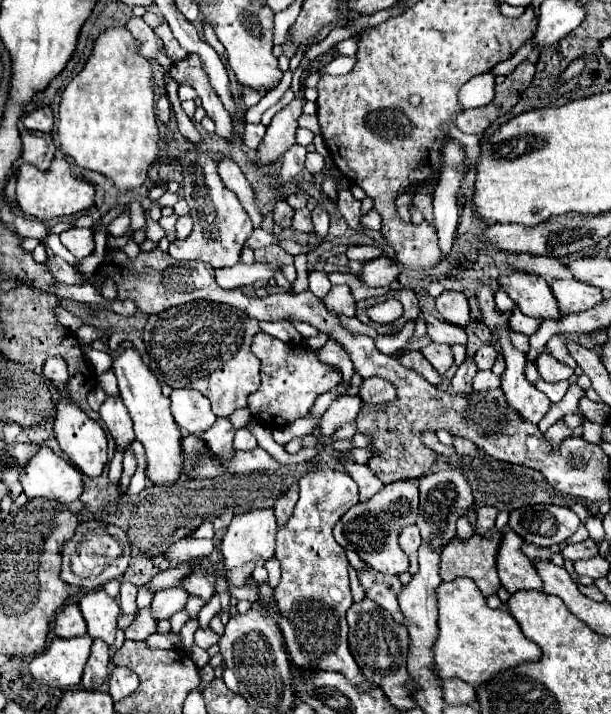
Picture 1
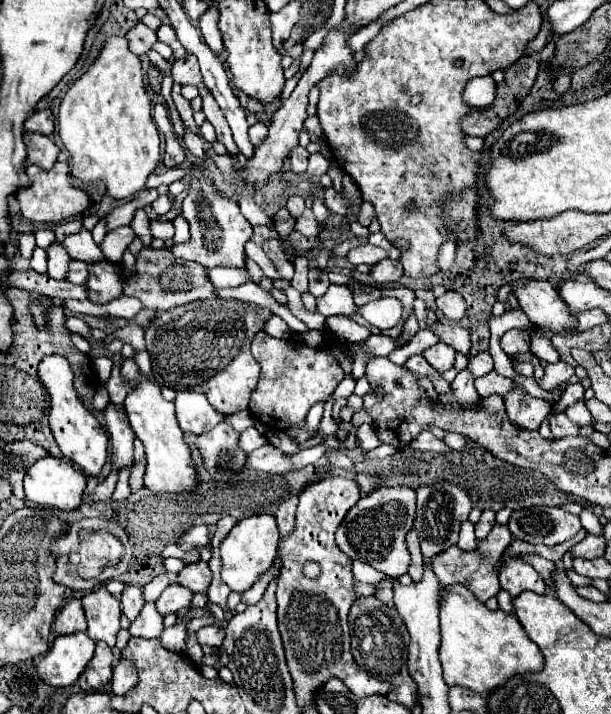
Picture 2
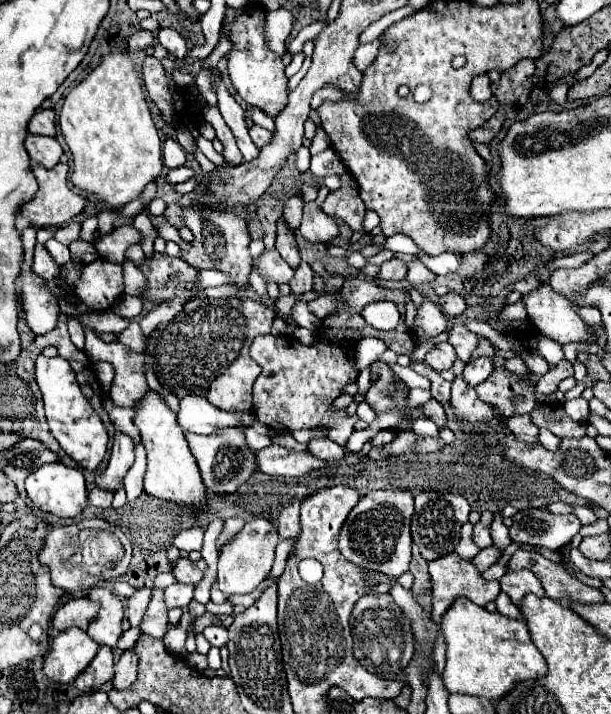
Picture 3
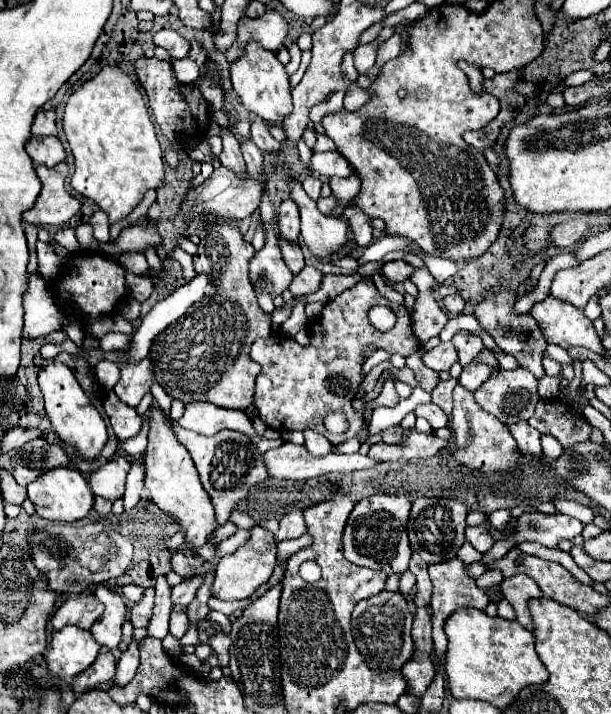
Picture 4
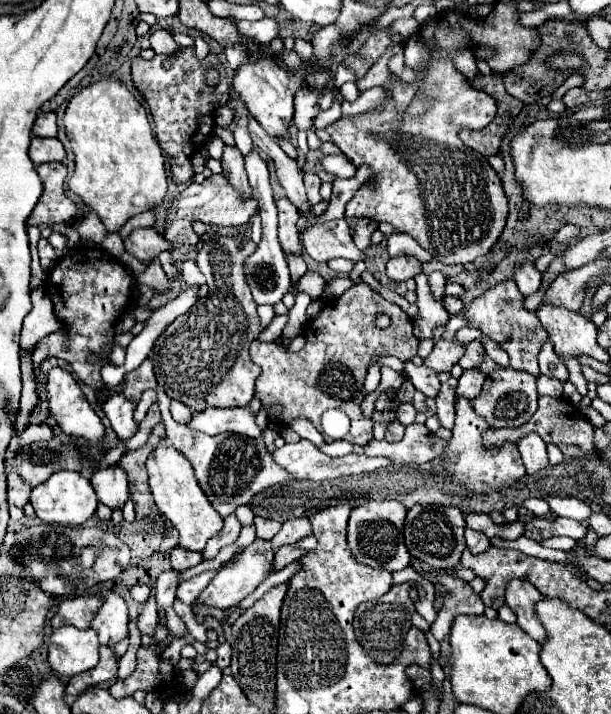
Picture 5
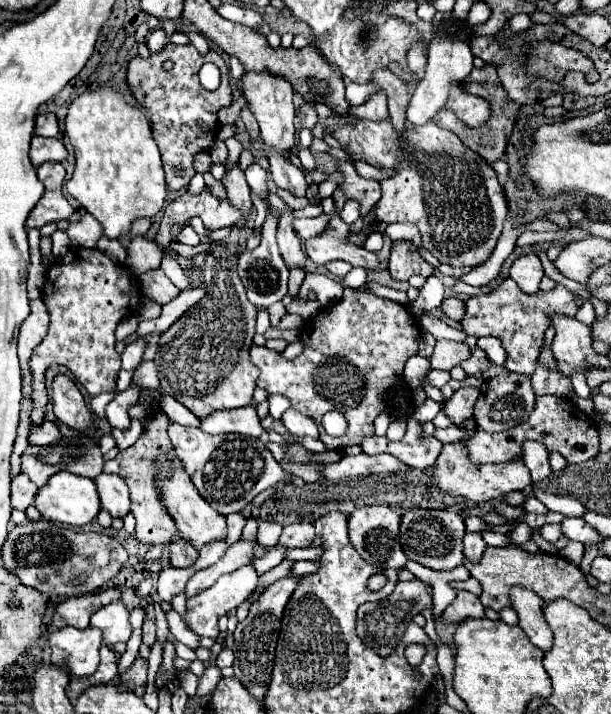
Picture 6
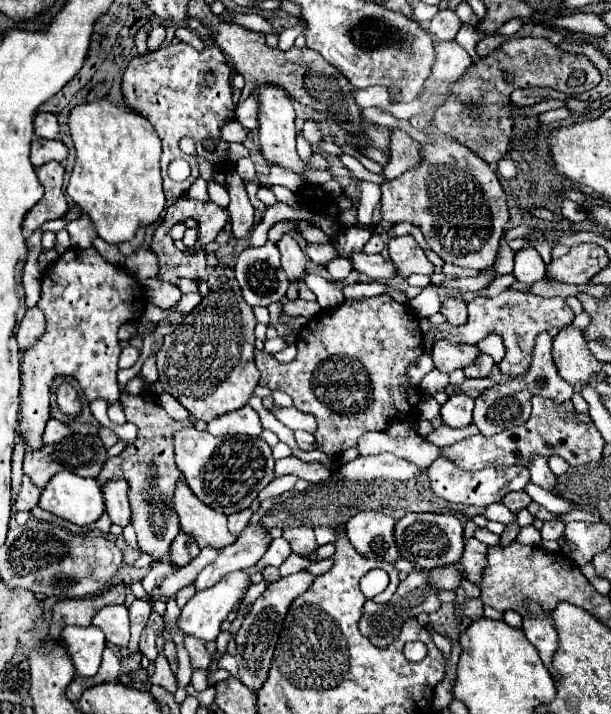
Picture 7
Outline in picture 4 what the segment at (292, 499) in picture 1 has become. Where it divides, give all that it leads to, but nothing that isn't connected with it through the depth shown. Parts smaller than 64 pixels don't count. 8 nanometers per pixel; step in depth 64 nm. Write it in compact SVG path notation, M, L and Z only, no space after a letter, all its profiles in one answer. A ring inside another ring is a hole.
M292 510L290 514L286 514L280 520L280 530L274 534L276 542L282 540L290 540L290 538L300 538L302 534L306 534L306 522L300 510Z

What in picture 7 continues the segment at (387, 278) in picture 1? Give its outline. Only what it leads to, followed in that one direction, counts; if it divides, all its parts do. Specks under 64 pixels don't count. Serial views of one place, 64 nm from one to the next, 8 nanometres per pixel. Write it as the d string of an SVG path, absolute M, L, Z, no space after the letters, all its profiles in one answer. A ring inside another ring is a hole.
M410 234L390 238L388 252L390 252L390 260L398 268L398 276L402 276L402 278L408 278L410 274L432 276L432 272L434 272L432 262L426 258L424 250L418 246L418 242Z

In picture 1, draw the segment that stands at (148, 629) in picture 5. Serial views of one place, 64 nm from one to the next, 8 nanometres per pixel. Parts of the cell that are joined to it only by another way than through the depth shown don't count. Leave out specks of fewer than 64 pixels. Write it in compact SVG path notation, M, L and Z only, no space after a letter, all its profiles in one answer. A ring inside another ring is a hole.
M122 582L122 588L120 588L120 598L118 598L118 604L122 608L122 614L136 614L136 592L138 588L134 584L128 584L128 582Z

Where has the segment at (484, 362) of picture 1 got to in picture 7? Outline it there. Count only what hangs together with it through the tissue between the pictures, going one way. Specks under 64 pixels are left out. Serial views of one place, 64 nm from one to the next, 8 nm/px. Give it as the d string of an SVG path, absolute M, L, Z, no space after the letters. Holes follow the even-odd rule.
M450 396L440 410L440 418L450 428L464 428L472 422L472 408L474 400L468 400L468 396Z

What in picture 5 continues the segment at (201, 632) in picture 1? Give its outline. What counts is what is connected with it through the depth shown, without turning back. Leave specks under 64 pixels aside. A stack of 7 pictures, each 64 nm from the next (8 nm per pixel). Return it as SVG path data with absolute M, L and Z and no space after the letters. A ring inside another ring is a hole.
M228 642L220 644L218 650L216 650L216 654L218 654L218 660L216 660L216 666L218 666L218 668L230 666L230 644L228 644Z

